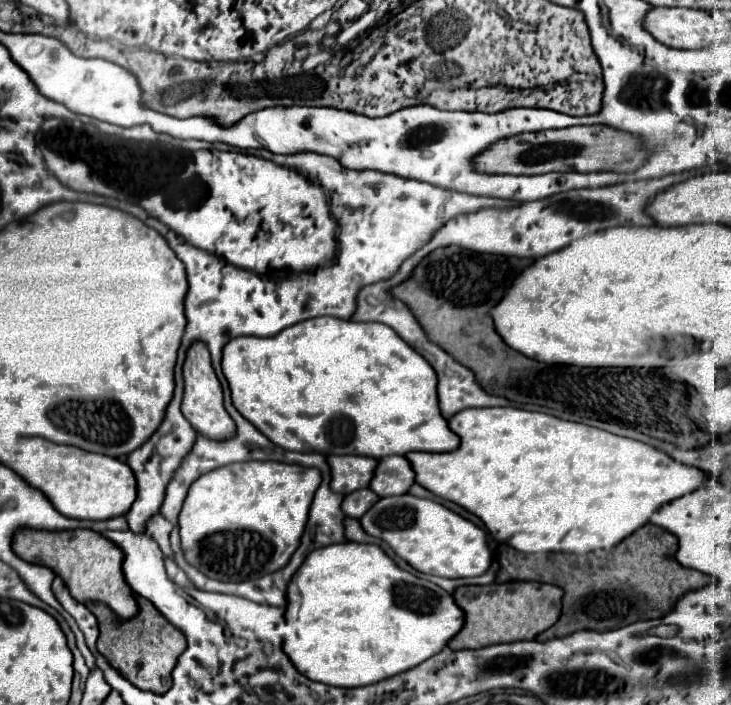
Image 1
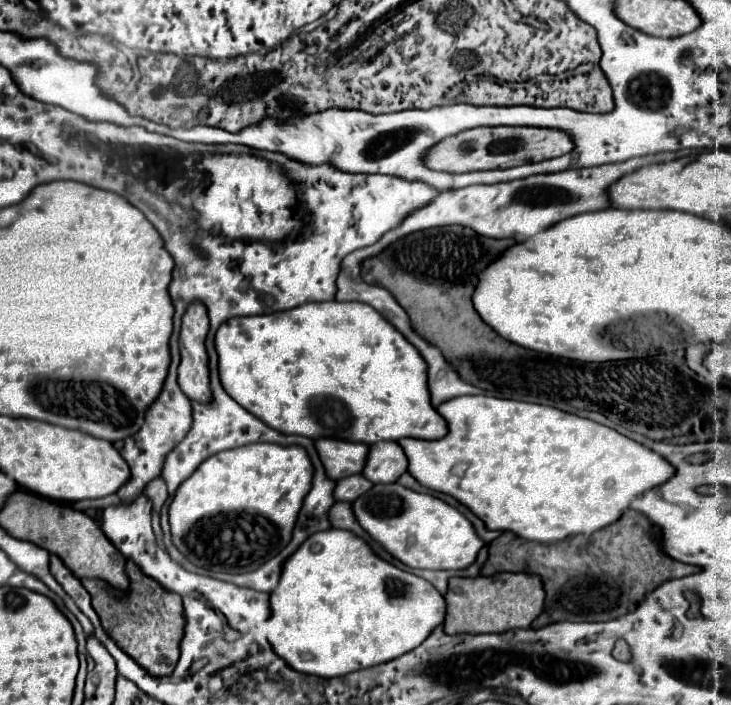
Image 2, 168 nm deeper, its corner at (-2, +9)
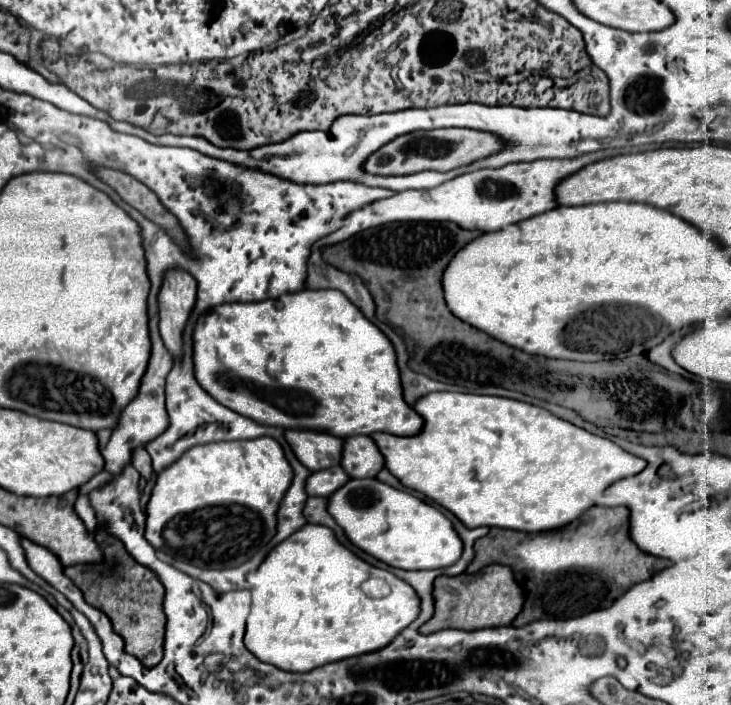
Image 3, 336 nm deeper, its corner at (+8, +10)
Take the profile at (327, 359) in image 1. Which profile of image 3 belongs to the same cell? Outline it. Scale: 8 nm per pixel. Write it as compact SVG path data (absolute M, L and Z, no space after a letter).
M301 290L301 292L293 292L293 294L283 294L281 298L275 300L263 300L263 302L251 302L251 304L241 304L241 302L233 302L233 304L221 304L215 306L213 310L209 310L209 314L203 314L195 326L193 332L193 350L195 350L195 378L197 382L223 406L239 412L241 416L247 416L259 424L265 426L279 426L285 430L321 430L321 432L329 432L333 436L339 438L349 438L349 436L357 436L357 434L373 434L373 432L387 432L387 434L395 434L395 436L415 436L423 430L423 418L405 402L403 398L403 390L401 390L401 376L399 376L399 366L397 366L397 356L395 350L389 342L389 338L385 338L385 334L381 334L381 330L369 322L361 310L357 310L357 306L353 306L353 302L349 302L349 298L345 298L345 294L341 294L339 290Z

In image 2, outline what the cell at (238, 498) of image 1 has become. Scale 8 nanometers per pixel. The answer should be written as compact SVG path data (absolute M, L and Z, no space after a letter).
M253 443L231 451L219 451L219 455L207 457L175 491L169 505L171 541L197 567L227 573L253 571L291 541L291 531L303 499L311 489L311 479L311 461L307 451L299 445L283 447L277 443Z

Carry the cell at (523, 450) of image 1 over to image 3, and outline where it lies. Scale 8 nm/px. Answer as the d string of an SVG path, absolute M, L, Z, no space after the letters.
M437 392L427 394L413 408L425 420L421 434L409 438L373 434L373 440L385 456L385 466L403 486L429 496L453 512L467 528L499 526L521 532L555 530L581 518L587 508L597 504L597 498L601 498L613 482L647 468L643 458L625 452L615 442L591 434L553 416L549 410L527 402L499 396Z

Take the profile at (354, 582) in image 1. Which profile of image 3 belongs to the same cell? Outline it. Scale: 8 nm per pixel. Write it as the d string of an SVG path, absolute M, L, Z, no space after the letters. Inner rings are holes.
M305 524L301 530L277 544L267 554L261 570L257 570L257 576L259 584L251 590L253 606L247 618L245 646L261 662L273 664L287 672L309 672L331 662L377 652L389 646L389 642L393 642L405 630L405 626L409 626L419 616L421 610L417 592L407 582L355 556L337 540L335 532L325 526ZM373 576L383 578L391 586L391 594L387 598L369 598L363 594L361 584Z

